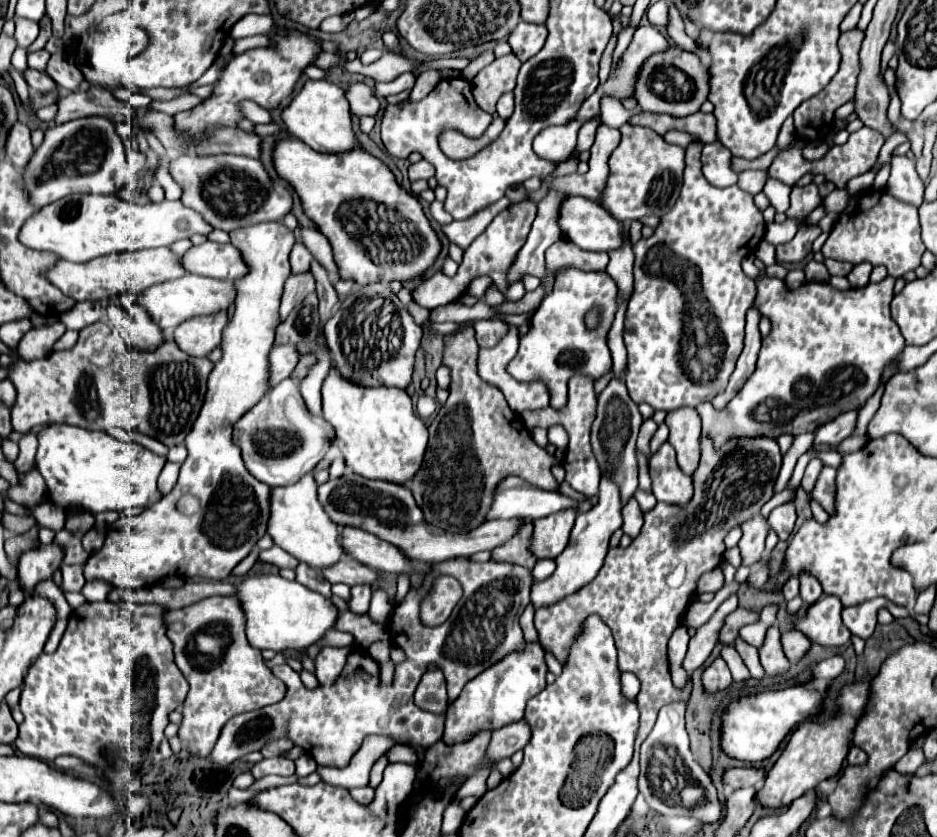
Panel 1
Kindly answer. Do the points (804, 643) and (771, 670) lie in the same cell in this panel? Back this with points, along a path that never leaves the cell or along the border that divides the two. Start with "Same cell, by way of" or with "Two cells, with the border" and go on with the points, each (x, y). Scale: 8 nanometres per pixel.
Two cells, with the border (781, 633), (783, 651), (786, 655), (786, 658), (788, 658), (789, 663)

